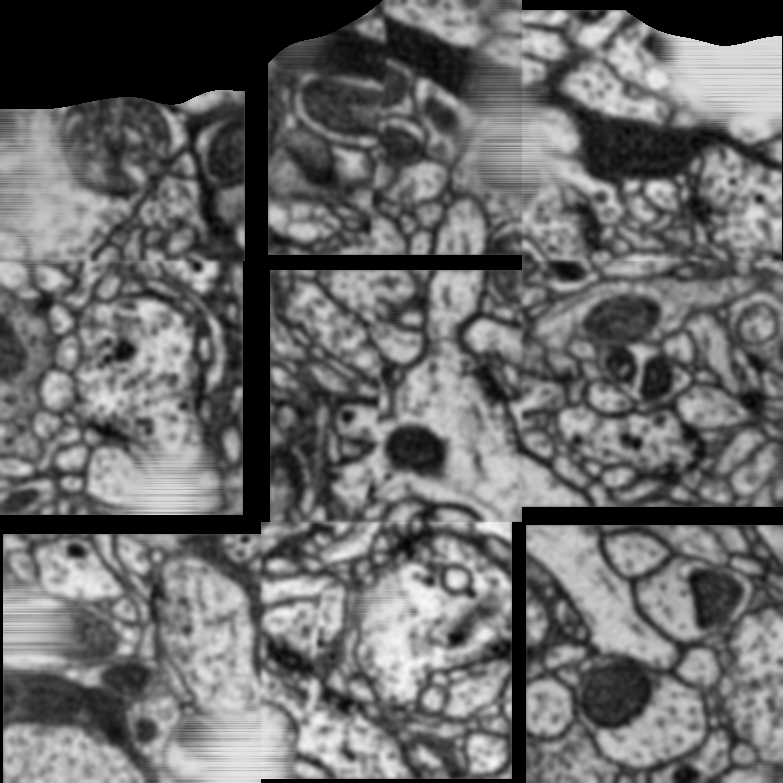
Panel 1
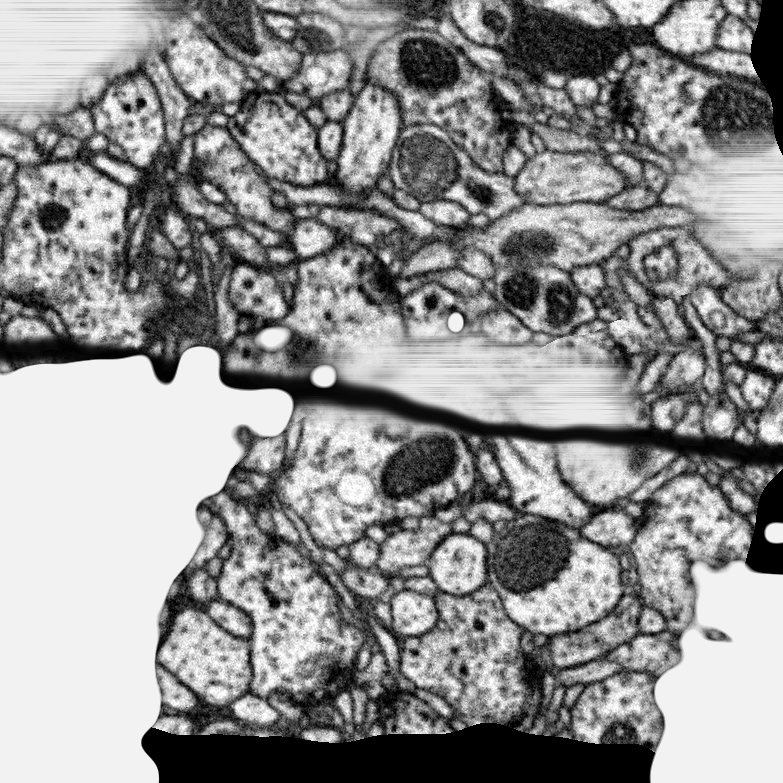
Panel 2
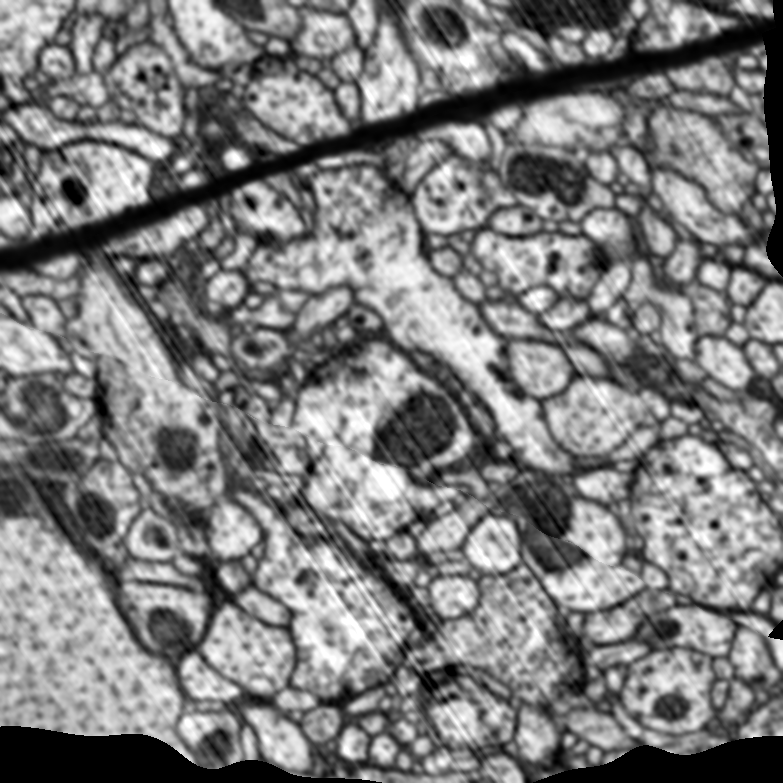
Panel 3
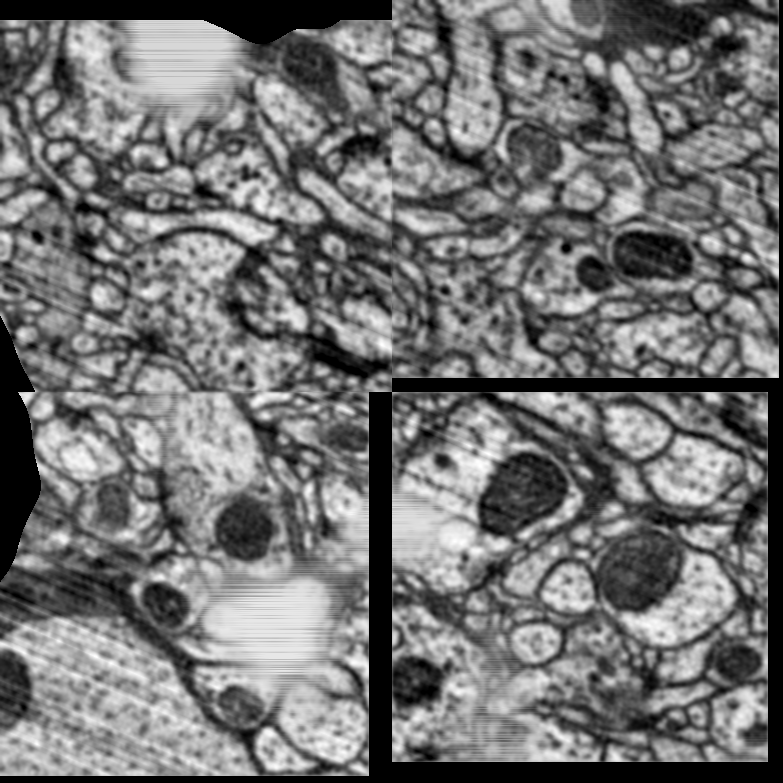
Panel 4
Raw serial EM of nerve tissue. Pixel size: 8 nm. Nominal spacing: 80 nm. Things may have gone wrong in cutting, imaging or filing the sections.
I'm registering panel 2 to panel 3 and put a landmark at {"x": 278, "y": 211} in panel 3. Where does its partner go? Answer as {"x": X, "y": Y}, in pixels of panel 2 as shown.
{"x": 262, "y": 297}

